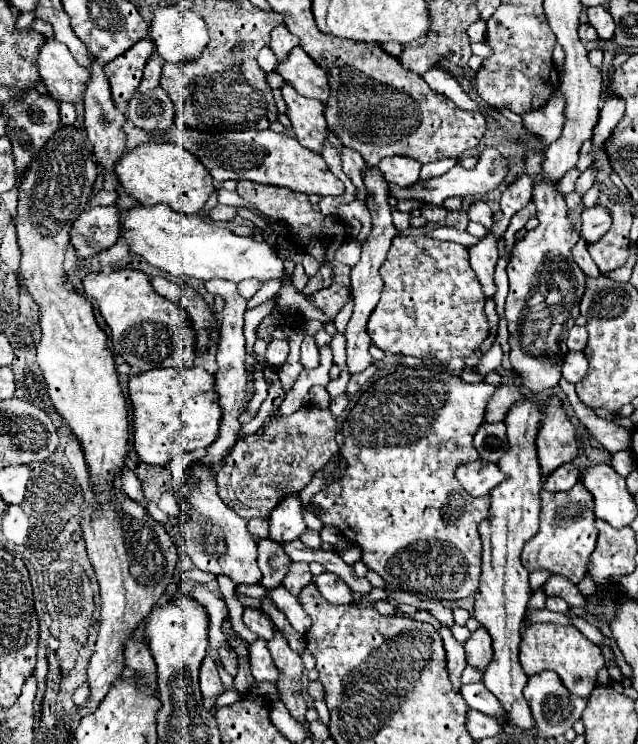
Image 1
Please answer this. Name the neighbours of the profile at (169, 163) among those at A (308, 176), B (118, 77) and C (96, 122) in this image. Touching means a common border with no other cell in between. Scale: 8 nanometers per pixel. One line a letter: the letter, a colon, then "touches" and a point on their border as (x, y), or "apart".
A: touches (194, 155)
B: apart
C: touches (115, 161)

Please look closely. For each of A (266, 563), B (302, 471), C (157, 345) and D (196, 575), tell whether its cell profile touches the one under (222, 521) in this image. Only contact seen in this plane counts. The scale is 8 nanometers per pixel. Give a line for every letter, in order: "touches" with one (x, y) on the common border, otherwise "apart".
A: touches (257, 561)
B: touches (225, 503)
C: apart
D: touches (204, 571)

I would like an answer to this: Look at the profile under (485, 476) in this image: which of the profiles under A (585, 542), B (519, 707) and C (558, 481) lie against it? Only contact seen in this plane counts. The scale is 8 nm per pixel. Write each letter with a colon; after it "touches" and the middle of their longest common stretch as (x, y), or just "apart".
A: apart
B: touches (501, 481)
C: apart

